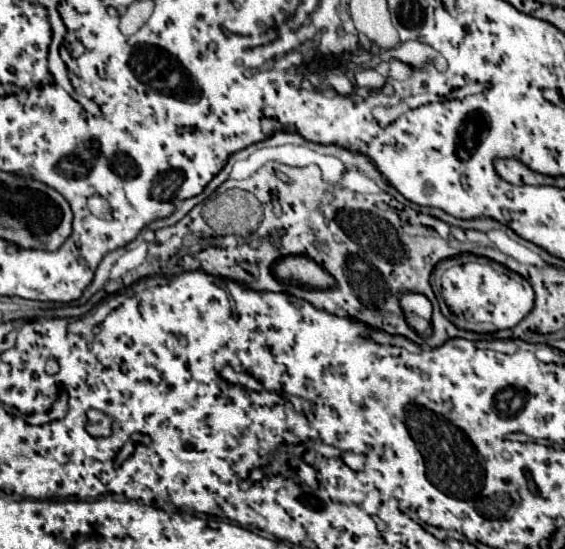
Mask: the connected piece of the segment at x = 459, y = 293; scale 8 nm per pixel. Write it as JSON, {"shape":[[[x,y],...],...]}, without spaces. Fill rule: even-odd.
{"shape":[[[485,257],[482,264],[464,264],[446,270],[442,276],[442,296],[458,318],[492,322],[498,330],[514,328],[534,306],[534,290],[528,280]]]}

